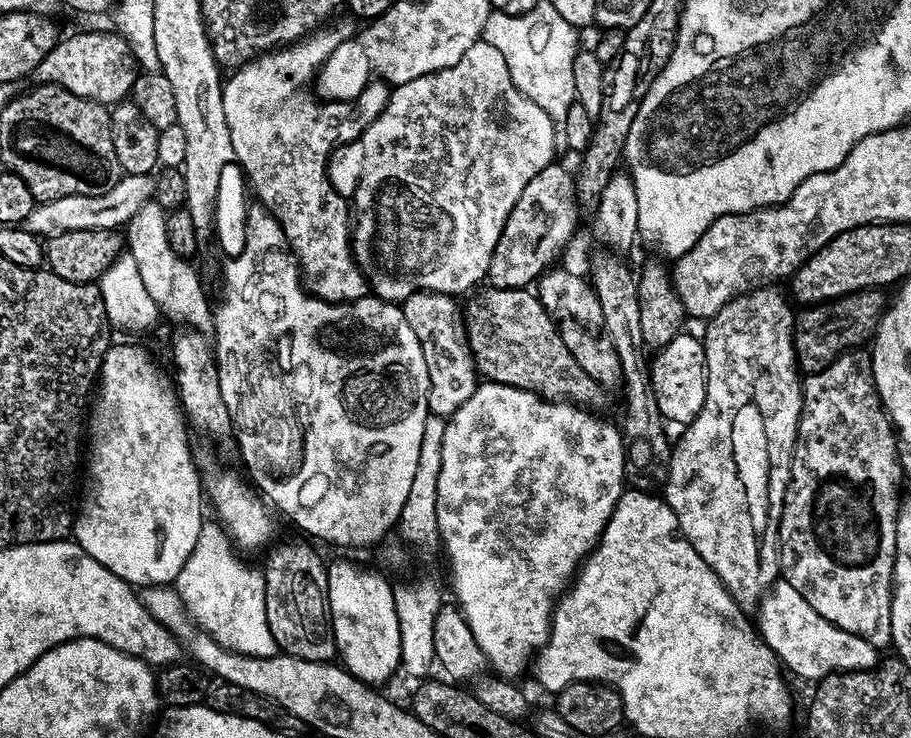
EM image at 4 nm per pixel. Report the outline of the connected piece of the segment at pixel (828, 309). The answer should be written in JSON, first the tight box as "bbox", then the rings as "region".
{"bbox":[792,288,885,374],"region":[[[867,288],[861,292],[851,292],[849,296],[839,296],[823,304],[805,307],[804,312],[795,317],[792,341],[796,347],[796,363],[804,374],[821,372],[830,366],[844,352],[867,345],[876,335],[876,327],[884,315],[885,293],[878,288]]]}

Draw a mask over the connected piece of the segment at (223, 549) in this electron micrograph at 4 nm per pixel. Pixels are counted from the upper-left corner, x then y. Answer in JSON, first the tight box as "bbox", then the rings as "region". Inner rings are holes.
{"bbox":[174,519,277,658],"region":[[[205,519],[200,528],[200,537],[190,554],[186,558],[186,566],[178,574],[174,581],[176,593],[182,598],[186,610],[192,619],[211,634],[223,648],[229,648],[232,652],[266,658],[277,655],[276,635],[270,630],[266,622],[266,594],[264,593],[264,574],[259,567],[251,568],[239,560],[237,549],[234,547],[232,537],[215,519]]]}

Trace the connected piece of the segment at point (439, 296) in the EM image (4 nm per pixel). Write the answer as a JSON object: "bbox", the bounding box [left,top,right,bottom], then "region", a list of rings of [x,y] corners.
{"bbox":[402,292,478,418],"region":[[[415,292],[402,302],[406,322],[422,346],[422,358],[426,358],[428,371],[428,410],[433,416],[447,418],[462,406],[478,383],[476,361],[468,349],[468,337],[464,334],[464,318],[461,305],[456,305],[451,295],[443,292]]]}

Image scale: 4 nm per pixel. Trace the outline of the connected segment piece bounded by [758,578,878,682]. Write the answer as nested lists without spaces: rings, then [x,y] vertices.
[[[782,578],[764,593],[758,605],[759,612],[760,635],[780,659],[781,665],[804,680],[819,682],[836,672],[862,672],[877,667],[878,650],[874,645],[822,618],[822,614],[818,614],[818,610],[814,610],[814,606],[810,606],[810,602],[806,602],[806,598],[802,598],[802,594]]]

